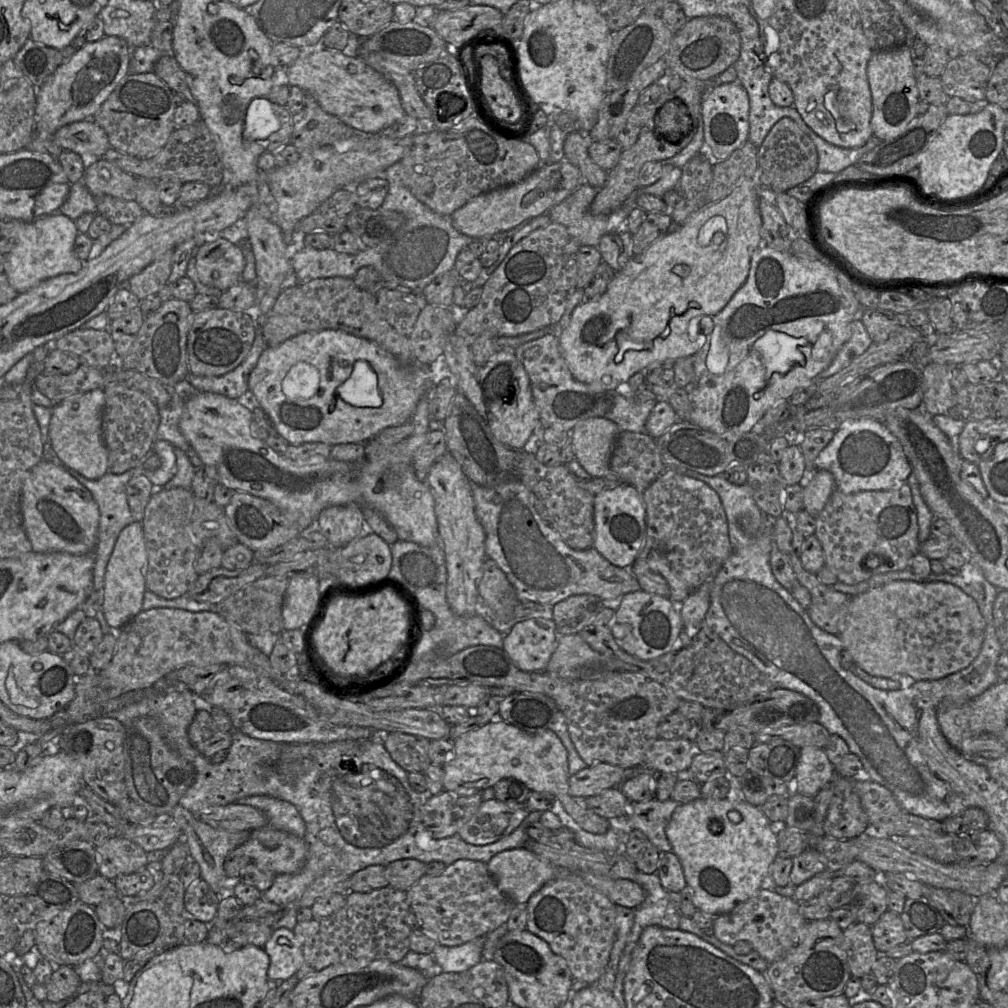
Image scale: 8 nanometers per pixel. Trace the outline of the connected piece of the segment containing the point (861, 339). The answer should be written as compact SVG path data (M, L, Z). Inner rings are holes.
M855 318L851 322L851 336L839 350L832 363L818 376L818 381L828 378L846 368L854 359L861 356L872 344L863 322Z

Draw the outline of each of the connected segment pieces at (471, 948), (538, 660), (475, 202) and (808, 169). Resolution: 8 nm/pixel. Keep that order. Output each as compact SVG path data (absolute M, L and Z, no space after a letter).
M478 937L459 946L436 944L432 954L440 973L462 973L482 960L485 937Z
M537 617L516 623L504 634L503 650L520 670L545 672L556 645L553 619Z
M567 160L542 163L523 180L472 198L450 216L452 225L476 240L489 240L500 233L547 213L582 184L580 170Z
M790 118L779 120L758 148L757 183L772 193L786 192L817 171L818 153L813 141Z

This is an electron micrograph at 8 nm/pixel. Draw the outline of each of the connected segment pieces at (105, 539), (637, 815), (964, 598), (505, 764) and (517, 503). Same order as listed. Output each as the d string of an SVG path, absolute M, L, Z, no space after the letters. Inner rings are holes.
M48 438L48 442L44 442L43 445L44 445L44 449L43 449L43 459L44 459L44 460L49 460L49 461L53 462L56 466L59 466L59 467L65 469L66 471L68 471L69 474L71 474L74 478L76 478L76 479L77 479L85 488L87 488L87 489L91 492L91 494L92 494L92 496L93 496L93 498L94 498L94 500L96 501L96 503L98 504L98 507L99 507L99 512L100 512L100 523L99 523L99 528L98 528L98 540L97 540L96 547L95 547L95 549L94 549L95 565L94 565L94 570L93 570L93 592L92 592L92 594L89 596L89 598L87 599L87 601L81 606L81 608L79 608L79 609L82 609L84 612L87 611L87 609L95 609L95 611L98 612L98 610L101 608L101 605L102 605L101 596L99 595L98 590L104 590L105 573L106 573L107 565L108 565L108 562L109 562L109 560L110 560L111 554L112 554L113 549L114 549L114 547L115 547L116 541L117 541L117 539L118 539L118 536L119 536L120 532L121 532L126 526L128 526L128 525L130 525L131 523L134 522L134 519L133 519L133 516L132 516L132 514L131 514L130 507L129 507L129 504L128 504L128 500L127 500L126 486L127 486L127 484L128 484L128 482L129 482L129 480L130 480L131 478L136 477L136 476L140 476L140 475L145 475L145 476L146 476L146 473L147 473L147 472L153 472L153 471L157 470L157 469L160 467L160 465L161 465L161 461L160 461L160 458L159 458L159 456L157 455L157 453L154 452L154 445L153 445L151 452L147 455L147 457L146 457L146 458L145 458L137 467L135 467L135 468L133 468L133 469L130 469L130 470L128 470L127 472L125 472L125 473L123 473L123 474L118 474L118 475L112 474L112 473L110 473L110 472L108 471L103 477L101 477L101 478L99 478L99 479L97 479L97 480L90 480L90 479L87 479L87 478L83 477L82 475L80 475L80 474L77 473L76 471L74 471L74 470L72 470L72 469L66 469L66 468L64 467L64 463L63 463L62 461L59 460L59 458L56 456L55 452L53 451L51 445L49 444L49 438Z
M648 800L630 804L628 815L633 828L641 830L660 852L672 850L666 827L679 803L675 800Z
M892 581L882 586L870 589L864 593L851 596L843 629L838 635L843 642L843 648L864 671L872 676L891 678L898 675L908 675L919 680L936 680L968 667L979 655L985 638L986 623L977 602L959 587L946 582L917 583L914 581Z
M495 719L455 739L453 754L442 766L442 770L444 791L472 796L493 787L504 778L515 778L523 782L531 792L552 793L582 829L593 834L604 834L609 828L607 818L585 807L585 797L573 797L569 794L568 752L551 729L527 734L515 726Z
M509 480L493 487L472 484L477 518L485 532L486 556L496 562L515 589L519 602L535 602L554 606L570 596L589 594L600 598L604 607L616 604L628 593L640 590L630 567L618 567L606 560L596 549L570 548L560 534L545 525L530 502L530 490L519 480Z

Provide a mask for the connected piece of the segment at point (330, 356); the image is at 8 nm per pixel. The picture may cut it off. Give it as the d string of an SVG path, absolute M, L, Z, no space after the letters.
M333 329L304 332L286 340L279 346L267 346L249 377L249 390L254 394L265 414L273 421L278 432L292 445L308 442L323 442L330 446L344 443L366 443L385 428L402 425L411 420L419 401L427 394L431 387L431 373L427 364L412 363L410 365L403 365L390 352L377 343L343 330Z

